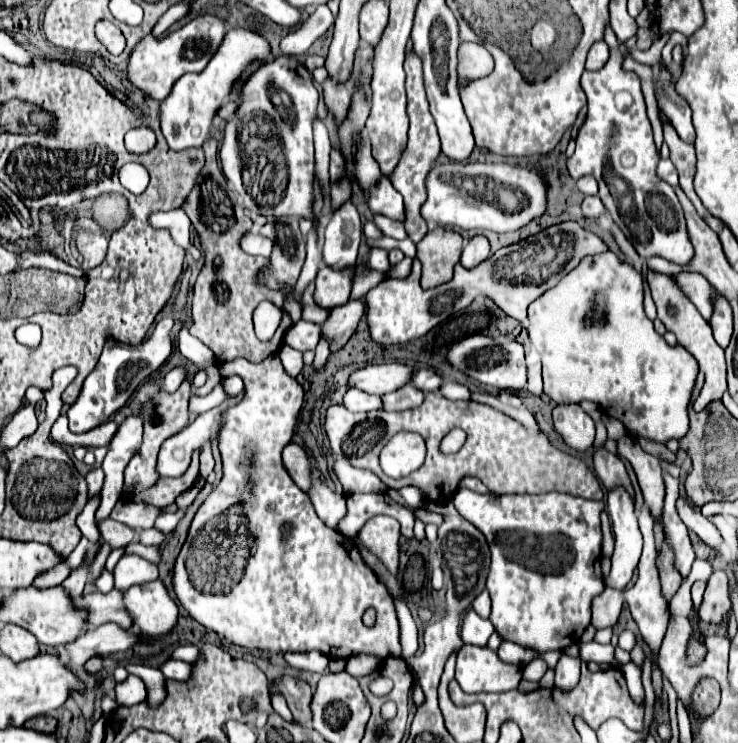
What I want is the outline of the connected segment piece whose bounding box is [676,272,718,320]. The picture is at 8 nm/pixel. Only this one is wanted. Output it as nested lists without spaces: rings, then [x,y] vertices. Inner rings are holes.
[[[684,272],[678,274],[676,278],[680,282],[680,288],[686,292],[686,296],[694,302],[694,306],[704,316],[704,320],[710,320],[714,314],[714,294],[718,294],[714,286],[710,286],[710,282],[706,282],[706,278],[700,274]]]

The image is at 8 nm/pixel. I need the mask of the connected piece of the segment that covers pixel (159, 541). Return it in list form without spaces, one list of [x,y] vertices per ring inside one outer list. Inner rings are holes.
[[[156,528],[140,532],[140,542],[146,546],[162,546],[162,544],[166,544],[166,538],[168,538],[168,534],[164,534]]]

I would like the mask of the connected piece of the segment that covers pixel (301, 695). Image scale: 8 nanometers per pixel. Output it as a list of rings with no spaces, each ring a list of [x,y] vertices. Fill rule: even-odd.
[[[282,676],[280,680],[274,680],[274,690],[282,692],[288,700],[288,708],[298,724],[308,724],[312,722],[310,718],[310,698],[312,698],[312,688],[304,680],[292,678],[292,676]]]

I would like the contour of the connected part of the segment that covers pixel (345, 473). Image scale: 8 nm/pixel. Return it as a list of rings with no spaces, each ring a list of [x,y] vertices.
[[[336,458],[334,462],[334,472],[338,480],[342,482],[342,488],[346,494],[356,494],[356,492],[386,492],[388,486],[370,470],[360,470],[350,466],[346,458]]]

